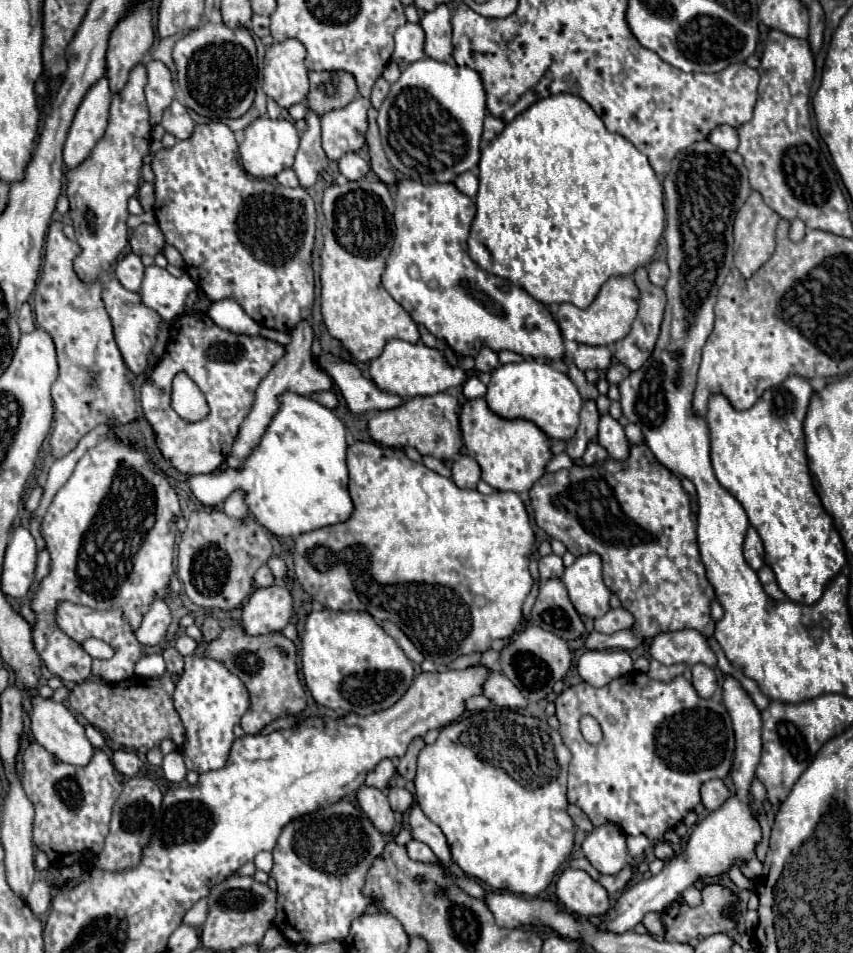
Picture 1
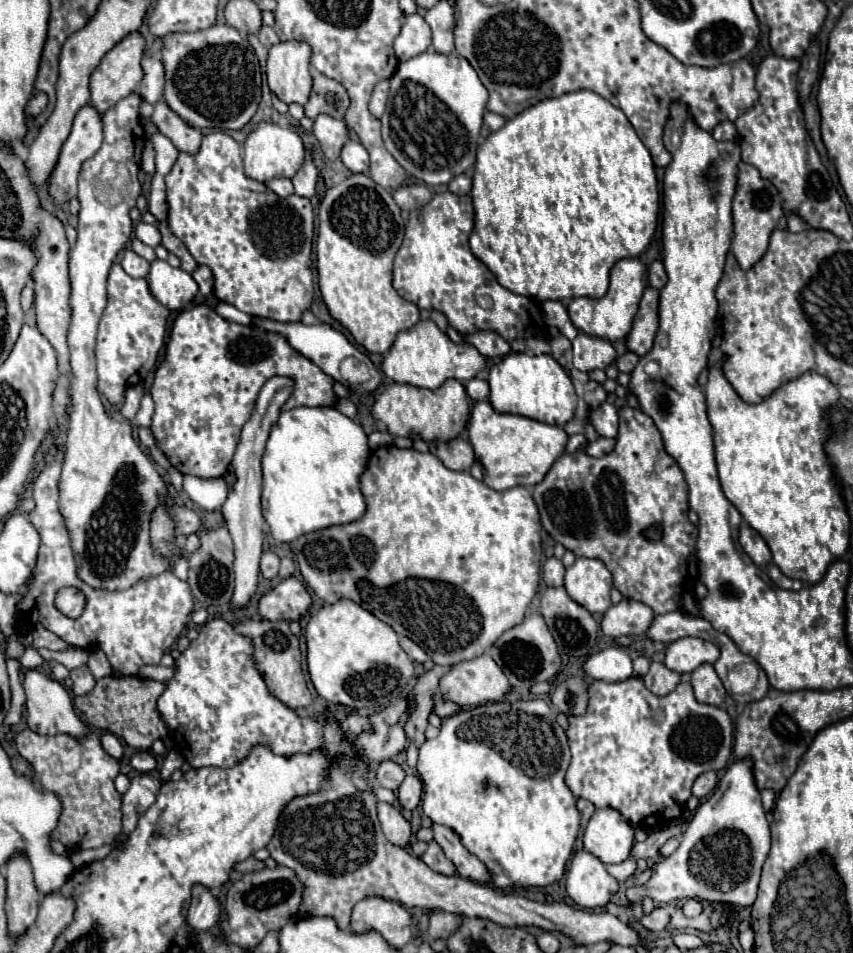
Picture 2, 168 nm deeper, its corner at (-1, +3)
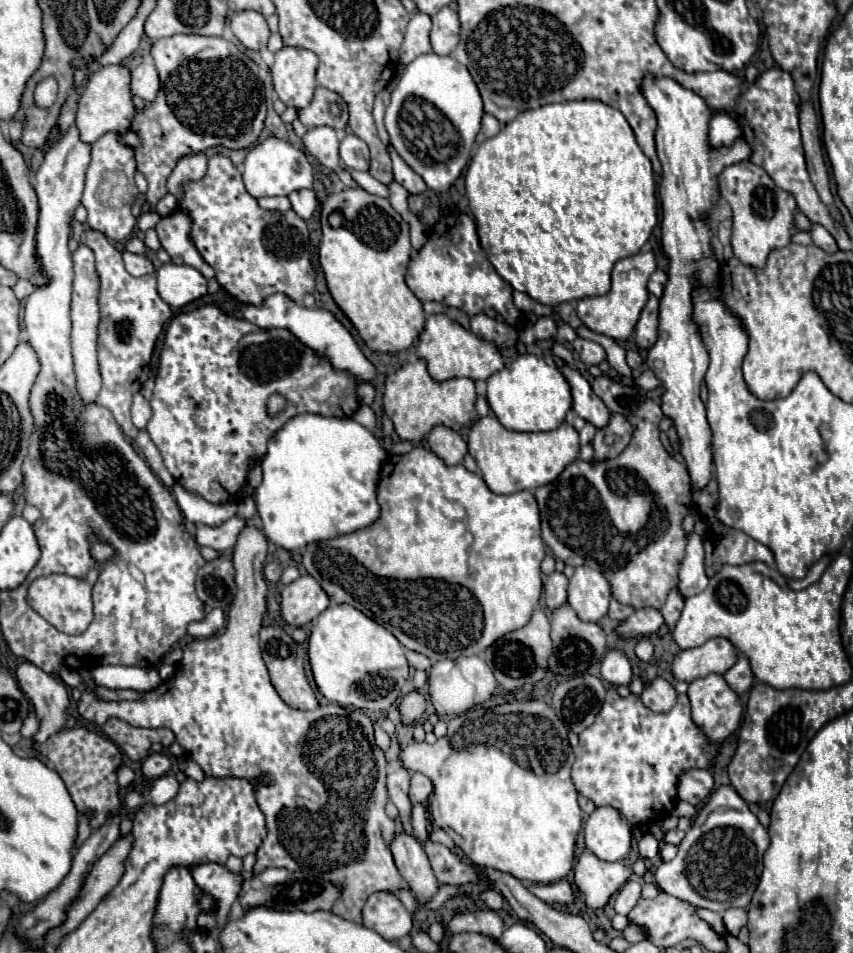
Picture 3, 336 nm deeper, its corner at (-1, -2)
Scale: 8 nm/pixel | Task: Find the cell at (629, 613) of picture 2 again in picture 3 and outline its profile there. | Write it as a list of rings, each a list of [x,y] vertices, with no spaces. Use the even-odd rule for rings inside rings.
[[[642,607],[634,615],[630,615],[616,629],[616,633],[620,639],[628,639],[632,635],[650,635],[650,633],[656,633],[662,623],[664,623],[664,619],[662,619],[662,613],[658,609]]]

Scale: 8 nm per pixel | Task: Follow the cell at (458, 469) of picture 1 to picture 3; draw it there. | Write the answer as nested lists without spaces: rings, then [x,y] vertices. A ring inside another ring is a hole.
[[[442,425],[434,427],[434,429],[428,433],[426,441],[428,441],[430,449],[432,449],[438,457],[442,457],[448,465],[458,465],[458,463],[462,463],[464,455],[468,453],[466,441],[462,439],[462,435],[460,435],[458,431],[454,431],[454,429],[450,429],[450,427],[442,427]]]

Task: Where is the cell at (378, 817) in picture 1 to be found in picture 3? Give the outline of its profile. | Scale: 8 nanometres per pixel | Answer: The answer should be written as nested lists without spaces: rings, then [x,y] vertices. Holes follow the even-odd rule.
[[[398,833],[394,841],[390,843],[390,847],[392,847],[396,867],[402,873],[402,877],[406,879],[416,901],[428,903],[436,895],[440,883],[432,873],[428,855],[422,849],[422,845],[414,837],[406,833]]]

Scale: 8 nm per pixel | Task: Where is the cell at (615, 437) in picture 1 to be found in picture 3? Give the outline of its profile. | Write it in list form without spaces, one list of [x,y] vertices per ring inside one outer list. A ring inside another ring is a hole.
[[[562,365],[560,367],[564,379],[568,381],[570,389],[572,389],[572,409],[588,423],[596,425],[598,429],[604,427],[610,419],[610,411],[608,407],[602,403],[602,399],[598,399],[598,395],[594,395],[590,383],[570,365]]]

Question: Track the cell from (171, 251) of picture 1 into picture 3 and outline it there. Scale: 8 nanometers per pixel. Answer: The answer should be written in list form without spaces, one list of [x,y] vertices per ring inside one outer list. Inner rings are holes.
[[[174,211],[168,217],[162,217],[160,223],[156,225],[156,233],[160,237],[162,247],[168,251],[168,255],[172,257],[174,263],[180,265],[190,265],[194,269],[198,269],[206,279],[212,279],[216,273],[214,269],[200,257],[198,249],[194,247],[192,241],[192,219],[188,211]]]

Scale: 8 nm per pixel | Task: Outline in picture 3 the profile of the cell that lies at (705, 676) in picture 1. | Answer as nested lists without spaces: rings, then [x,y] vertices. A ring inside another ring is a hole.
[[[708,675],[708,677],[692,681],[690,689],[688,689],[688,699],[690,699],[690,707],[692,707],[692,721],[704,731],[704,735],[710,739],[710,743],[722,745],[732,733],[738,731],[744,709],[738,701],[738,695],[734,691],[730,691],[730,687],[722,675]]]

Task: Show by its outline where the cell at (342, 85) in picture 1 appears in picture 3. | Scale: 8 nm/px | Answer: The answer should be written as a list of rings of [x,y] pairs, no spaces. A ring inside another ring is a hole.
[[[316,87],[314,99],[308,107],[298,111],[298,119],[306,129],[328,125],[332,129],[344,129],[348,125],[346,101],[326,87]]]

